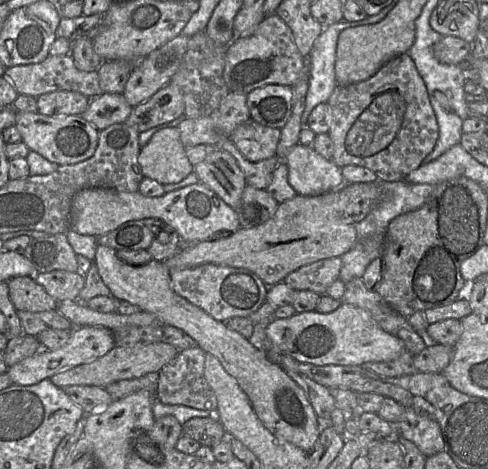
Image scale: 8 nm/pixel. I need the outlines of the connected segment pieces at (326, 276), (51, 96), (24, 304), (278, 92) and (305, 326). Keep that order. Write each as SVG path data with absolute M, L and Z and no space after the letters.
M341 257L322 259L289 273L284 282L295 291L311 290L322 296L339 279L341 267Z
M56 91L37 98L37 112L41 115L81 115L89 105L90 98L73 91Z
M17 276L7 281L9 298L16 311L44 312L54 310L58 302L30 276Z
M270 84L247 94L250 119L271 127L282 129L291 116L293 108L293 88Z
M340 304L335 311L327 314L314 310L285 319L274 318L265 333L278 351L316 366L361 366L371 362L395 361L405 350L405 344L399 337L384 331L368 311L351 304Z

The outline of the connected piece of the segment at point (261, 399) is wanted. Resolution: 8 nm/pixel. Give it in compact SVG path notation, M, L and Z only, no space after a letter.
M98 244L93 263L96 265L102 281L109 288L112 297L118 301L127 301L138 306L142 312L152 313L159 319L161 325L174 326L188 334L205 353L217 357L226 372L236 379L266 429L278 438L282 438L308 453L312 451L322 426L303 389L289 377L280 365L268 359L265 352L254 347L249 339L229 329L224 322L214 319L200 307L176 294L171 287L169 269L163 262L152 259L143 266L131 266L119 259L113 248Z

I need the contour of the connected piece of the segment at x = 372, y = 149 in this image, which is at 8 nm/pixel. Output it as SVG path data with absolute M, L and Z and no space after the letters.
M408 52L383 64L370 78L345 86L336 85L327 101L331 109L328 135L334 144L332 160L339 167L355 165L373 171L378 180L404 180L433 151L439 126L426 85Z

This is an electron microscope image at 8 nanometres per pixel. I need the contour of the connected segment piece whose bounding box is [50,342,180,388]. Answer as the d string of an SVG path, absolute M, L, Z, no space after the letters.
M155 342L134 346L115 345L104 356L88 363L67 368L53 375L51 382L60 388L74 385L89 385L106 387L121 380L129 380L142 377L148 373L159 372L168 364L180 351L173 345L166 342Z

